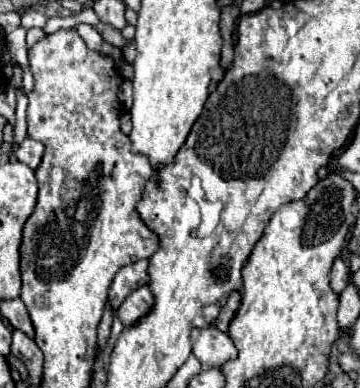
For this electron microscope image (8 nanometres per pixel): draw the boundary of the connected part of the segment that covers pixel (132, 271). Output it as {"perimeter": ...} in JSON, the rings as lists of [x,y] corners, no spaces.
{"perimeter":[[[137,260],[129,266],[123,266],[113,284],[111,284],[111,290],[109,290],[109,300],[113,304],[113,310],[119,308],[119,304],[139,286],[145,286],[147,284],[147,266],[149,266],[149,260]]]}

